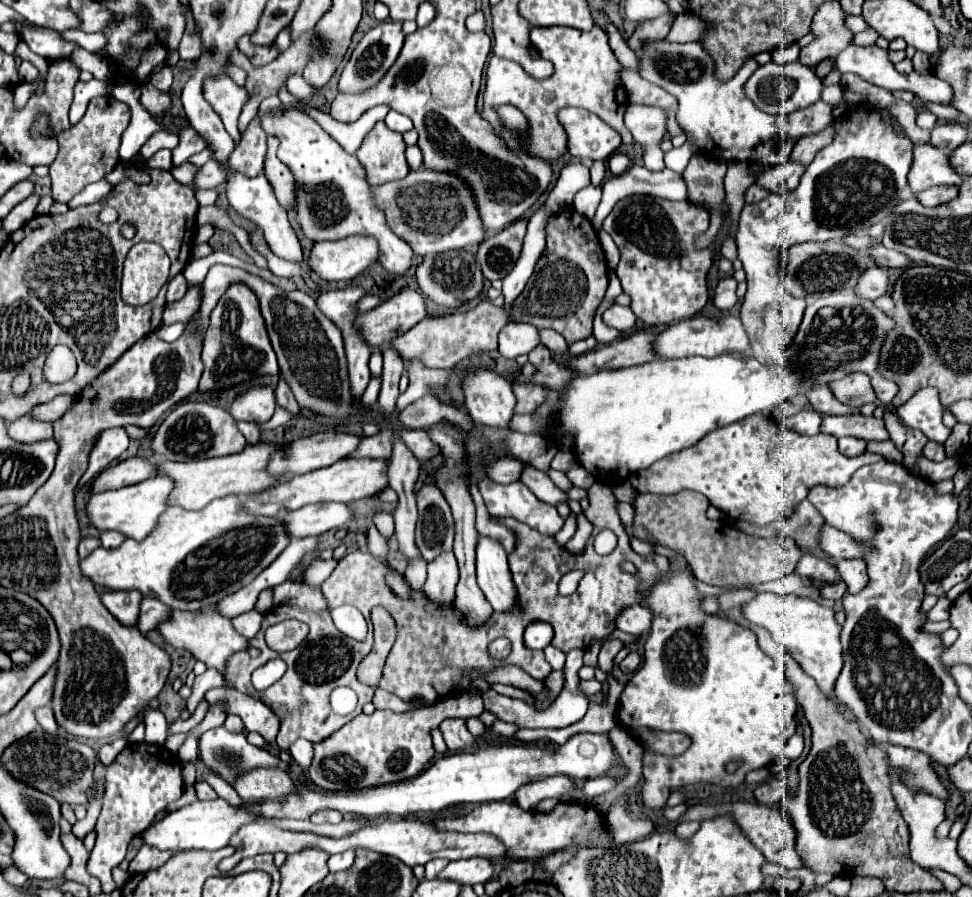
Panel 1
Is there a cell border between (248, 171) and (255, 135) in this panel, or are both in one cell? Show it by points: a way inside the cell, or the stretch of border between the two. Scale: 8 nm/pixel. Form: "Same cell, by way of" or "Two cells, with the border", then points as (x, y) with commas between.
Same cell, by way of (250, 157)

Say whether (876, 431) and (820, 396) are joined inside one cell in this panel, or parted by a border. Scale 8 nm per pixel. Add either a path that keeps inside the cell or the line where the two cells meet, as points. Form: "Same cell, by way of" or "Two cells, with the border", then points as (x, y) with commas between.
Two cells, with the border (822, 414), (843, 416), (850, 414), (853, 415), (853, 413), (856, 413), (857, 411)

